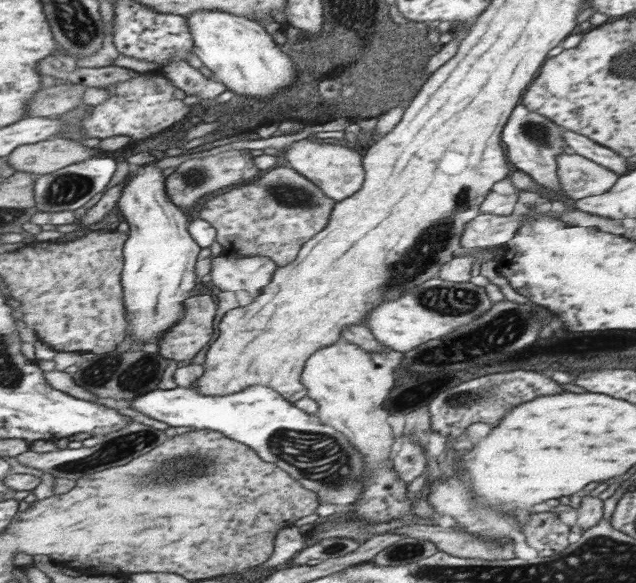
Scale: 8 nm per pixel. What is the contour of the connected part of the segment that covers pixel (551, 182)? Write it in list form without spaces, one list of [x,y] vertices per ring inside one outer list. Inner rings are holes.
[[[522,102],[508,120],[503,132],[504,145],[512,165],[524,171],[540,185],[550,189],[561,189],[558,176],[558,156],[569,152],[568,143],[564,142],[566,130],[543,114],[529,110]]]

